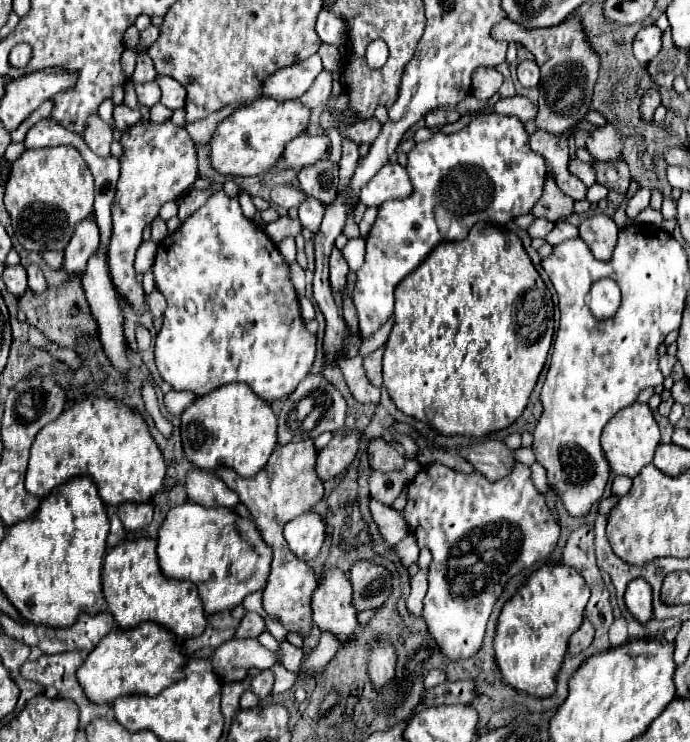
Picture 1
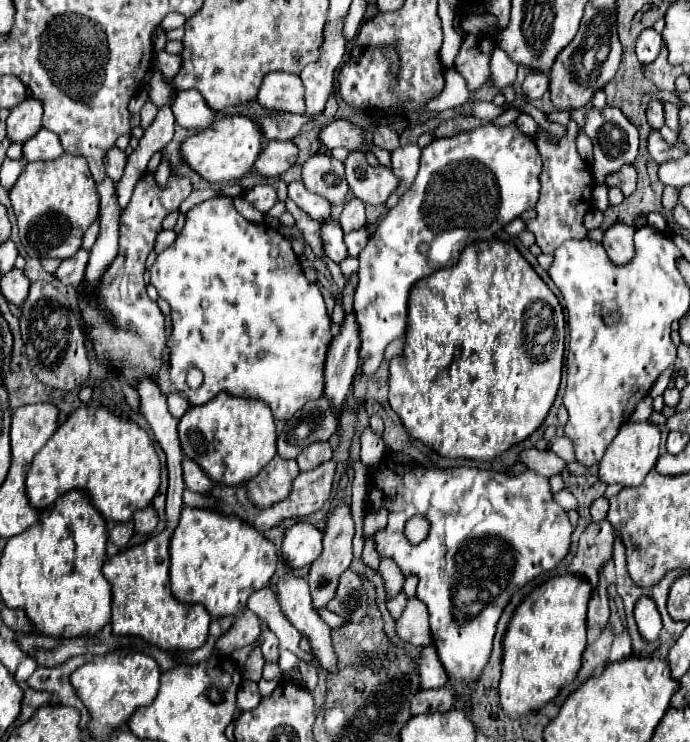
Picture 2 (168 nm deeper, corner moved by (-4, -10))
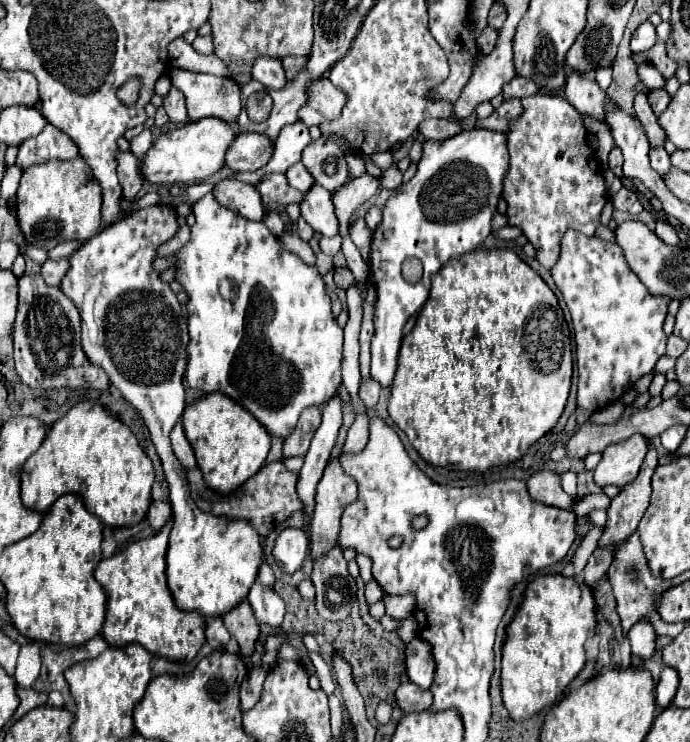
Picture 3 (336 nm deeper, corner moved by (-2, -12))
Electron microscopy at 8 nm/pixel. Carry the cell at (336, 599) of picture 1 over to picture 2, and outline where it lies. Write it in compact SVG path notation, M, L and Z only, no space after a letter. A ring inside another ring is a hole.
M341 500L341 502L337 502L337 506L333 506L333 510L327 516L327 526L323 532L323 552L311 564L311 570L307 574L307 582L311 588L315 608L327 606L329 598L333 598L333 590L337 590L339 574L349 568L349 564L353 560L353 536L355 536L355 522L353 522L353 514L351 514L351 504L347 500Z

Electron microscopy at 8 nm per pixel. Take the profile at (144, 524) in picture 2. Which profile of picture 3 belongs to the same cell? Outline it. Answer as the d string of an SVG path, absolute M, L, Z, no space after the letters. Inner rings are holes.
M153 502L147 512L147 522L153 530L161 530L165 522L171 516L171 504L169 502Z

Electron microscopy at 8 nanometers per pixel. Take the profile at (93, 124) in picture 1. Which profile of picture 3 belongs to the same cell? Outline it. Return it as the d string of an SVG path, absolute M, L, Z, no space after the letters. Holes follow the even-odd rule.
M131 152L117 154L117 176L125 200L135 200L137 192L143 186L143 174L139 172L139 160Z

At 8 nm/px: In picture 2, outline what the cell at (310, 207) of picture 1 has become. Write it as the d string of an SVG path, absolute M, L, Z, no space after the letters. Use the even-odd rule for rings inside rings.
M301 180L289 184L289 198L293 198L293 202L297 202L297 206L303 208L317 222L323 222L325 218L331 218L329 200L319 196L319 194L309 192Z

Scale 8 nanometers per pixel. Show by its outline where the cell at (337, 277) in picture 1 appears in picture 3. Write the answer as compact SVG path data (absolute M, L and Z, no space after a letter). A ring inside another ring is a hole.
M315 184L301 202L301 216L307 224L321 236L333 238L339 234L339 220L335 216L335 206L331 204L331 194Z

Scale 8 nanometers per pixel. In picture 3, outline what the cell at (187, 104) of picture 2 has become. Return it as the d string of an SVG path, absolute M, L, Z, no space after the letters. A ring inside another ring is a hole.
M179 68L169 70L173 86L177 86L187 100L187 116L191 122L215 116L237 128L237 116L241 110L237 82L225 80L225 76L185 72Z

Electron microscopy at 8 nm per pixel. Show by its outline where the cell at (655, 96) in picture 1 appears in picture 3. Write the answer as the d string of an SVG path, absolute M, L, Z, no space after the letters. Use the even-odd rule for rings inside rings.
M653 90L653 92L649 92L649 104L653 106L653 112L657 114L657 116L661 116L663 112L665 112L665 108L669 106L669 94L665 92L665 90Z

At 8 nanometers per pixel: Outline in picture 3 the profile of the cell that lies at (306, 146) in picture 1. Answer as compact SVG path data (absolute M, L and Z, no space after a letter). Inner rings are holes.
M239 132L227 152L227 166L233 172L255 172L273 156L273 142L255 132Z

